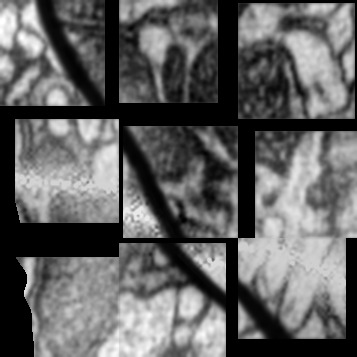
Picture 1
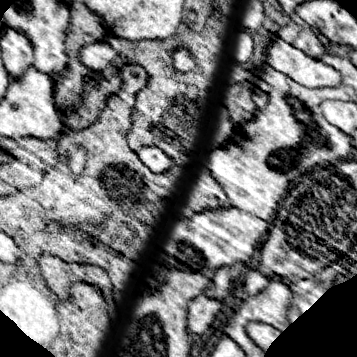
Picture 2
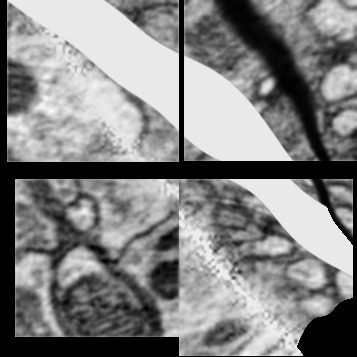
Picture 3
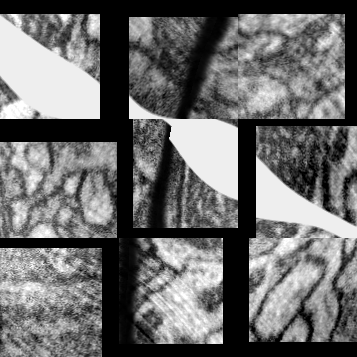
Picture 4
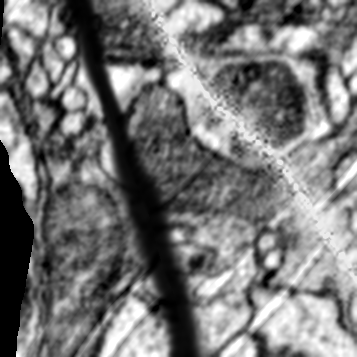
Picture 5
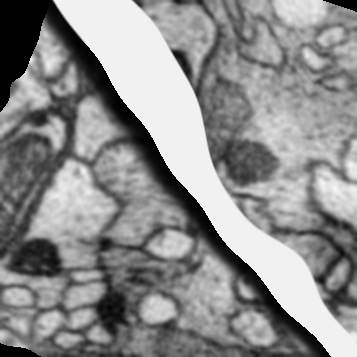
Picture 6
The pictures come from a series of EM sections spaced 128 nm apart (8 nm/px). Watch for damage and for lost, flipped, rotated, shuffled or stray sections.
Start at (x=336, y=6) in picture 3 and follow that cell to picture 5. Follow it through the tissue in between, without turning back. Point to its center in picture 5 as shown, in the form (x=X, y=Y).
(x=302, y=323)

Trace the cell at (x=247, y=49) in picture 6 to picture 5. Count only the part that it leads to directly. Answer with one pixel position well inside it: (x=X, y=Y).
(x=349, y=172)

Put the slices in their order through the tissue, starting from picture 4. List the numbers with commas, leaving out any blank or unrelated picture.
4, 1, 5, 6, 2, 3

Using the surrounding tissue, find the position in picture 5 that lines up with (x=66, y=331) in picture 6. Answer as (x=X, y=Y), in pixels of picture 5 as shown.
(x=47, y=111)

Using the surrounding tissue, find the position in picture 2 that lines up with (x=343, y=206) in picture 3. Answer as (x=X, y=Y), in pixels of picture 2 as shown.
(x=201, y=25)

